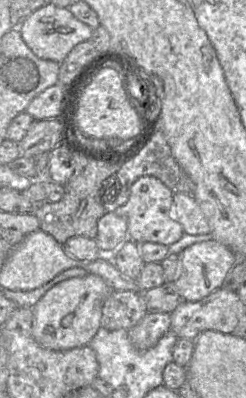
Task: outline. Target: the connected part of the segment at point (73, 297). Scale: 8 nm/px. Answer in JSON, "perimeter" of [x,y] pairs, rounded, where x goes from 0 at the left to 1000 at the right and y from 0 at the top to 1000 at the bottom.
{"perimeter":[[[362,686],[220,716],[130,774],[130,842],[142,857],[207,879],[358,867],[411,822],[415,774],[455,731],[419,698]]]}

